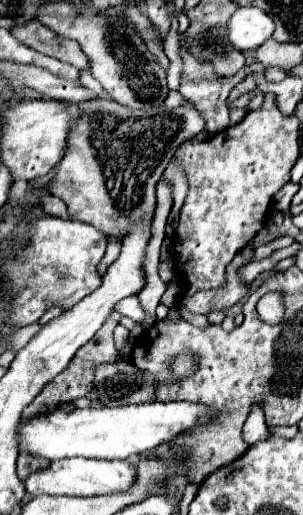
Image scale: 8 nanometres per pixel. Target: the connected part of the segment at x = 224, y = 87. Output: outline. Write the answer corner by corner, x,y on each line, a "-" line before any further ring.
245,65
240,73
236,73
234,77
224,77
218,81
202,81
202,83
186,83
182,81
180,85
180,93
194,101
198,111
204,115
206,119
206,131
210,135
218,133
222,127
228,127
230,123
230,111
226,105
226,99
230,95
230,89
234,85
238,85
240,81
244,81
246,71
249,65

